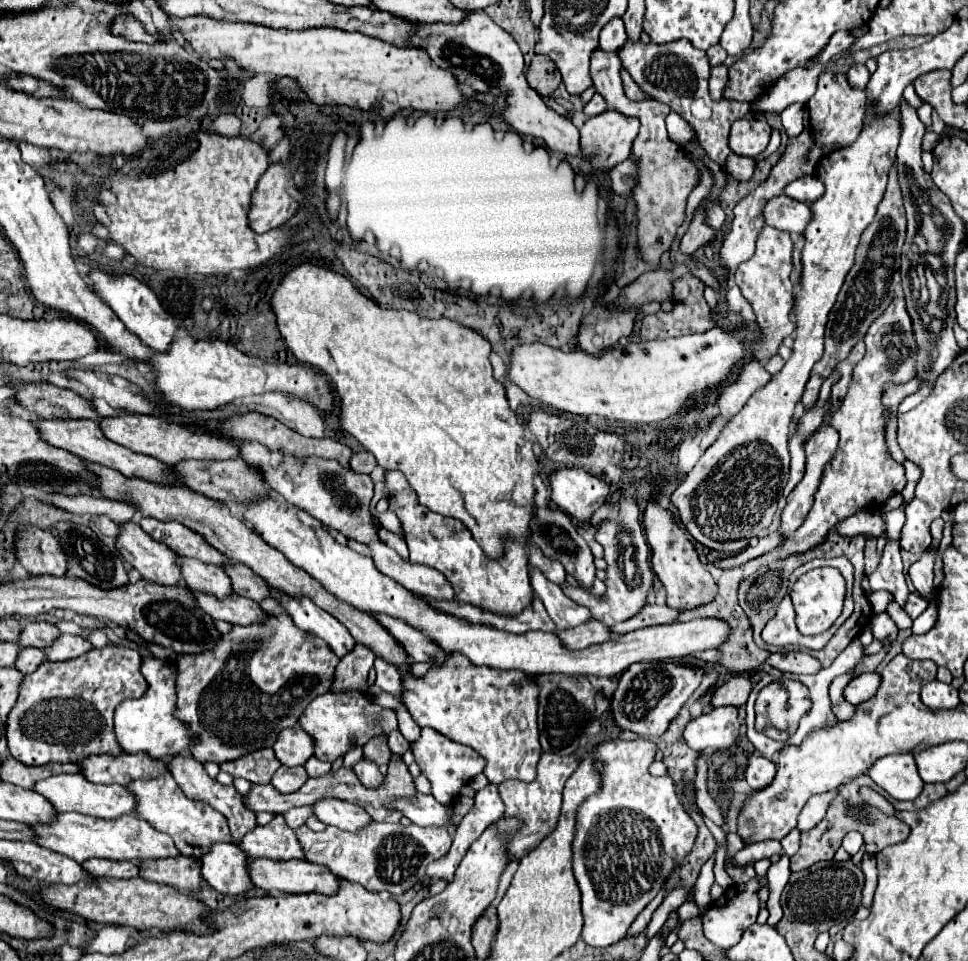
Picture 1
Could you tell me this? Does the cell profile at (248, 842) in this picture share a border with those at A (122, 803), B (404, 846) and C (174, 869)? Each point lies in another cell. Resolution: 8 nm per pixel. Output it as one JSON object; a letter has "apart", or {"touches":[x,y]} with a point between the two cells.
{"A":"apart","B":{"touches":[299,844]},"C":"apart"}

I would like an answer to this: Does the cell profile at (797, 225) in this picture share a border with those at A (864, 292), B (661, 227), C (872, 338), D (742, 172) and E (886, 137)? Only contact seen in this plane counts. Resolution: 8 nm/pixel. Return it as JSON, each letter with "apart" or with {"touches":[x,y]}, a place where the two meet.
{"A":"apart","B":"apart","C":"apart","D":"apart","E":{"touches":[809,219]}}

